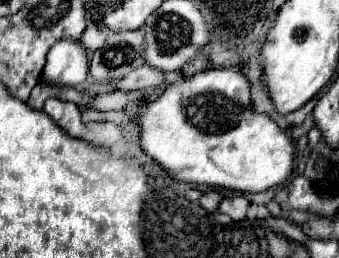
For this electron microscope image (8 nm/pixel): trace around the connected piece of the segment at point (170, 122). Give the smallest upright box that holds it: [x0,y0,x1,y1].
[134,67,294,193]

